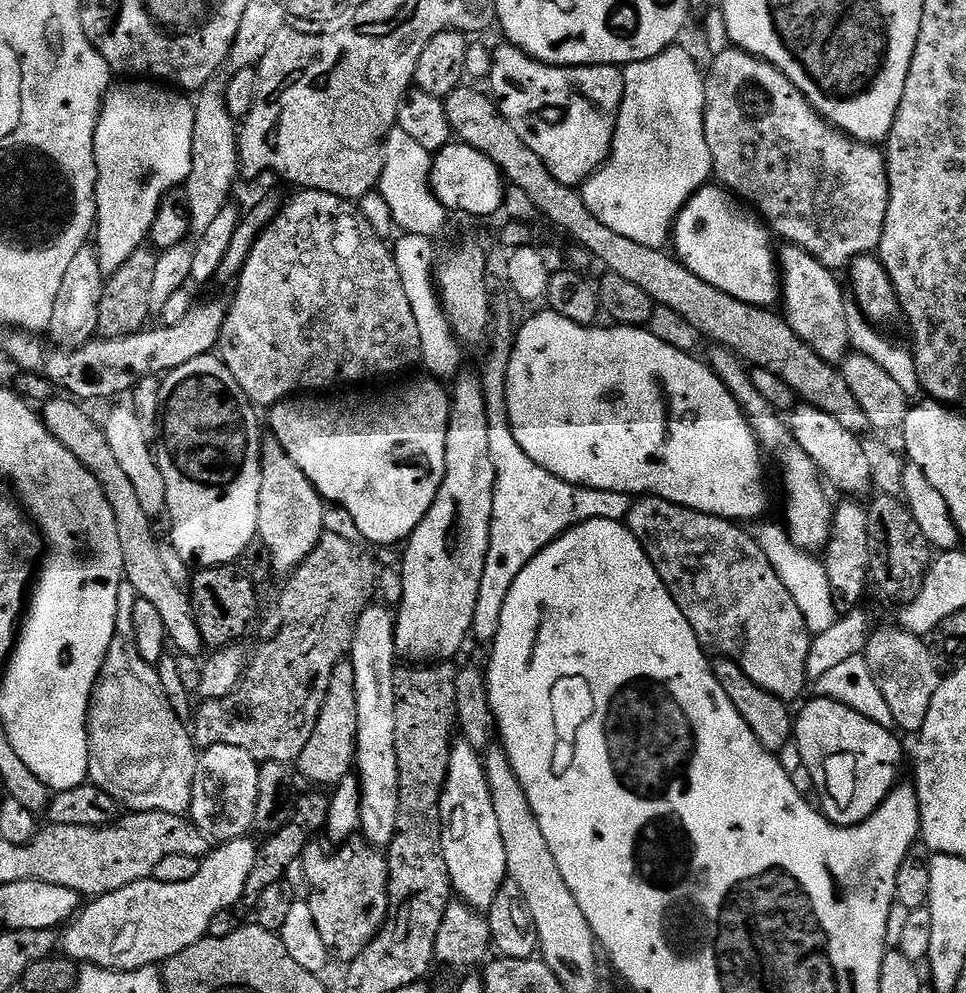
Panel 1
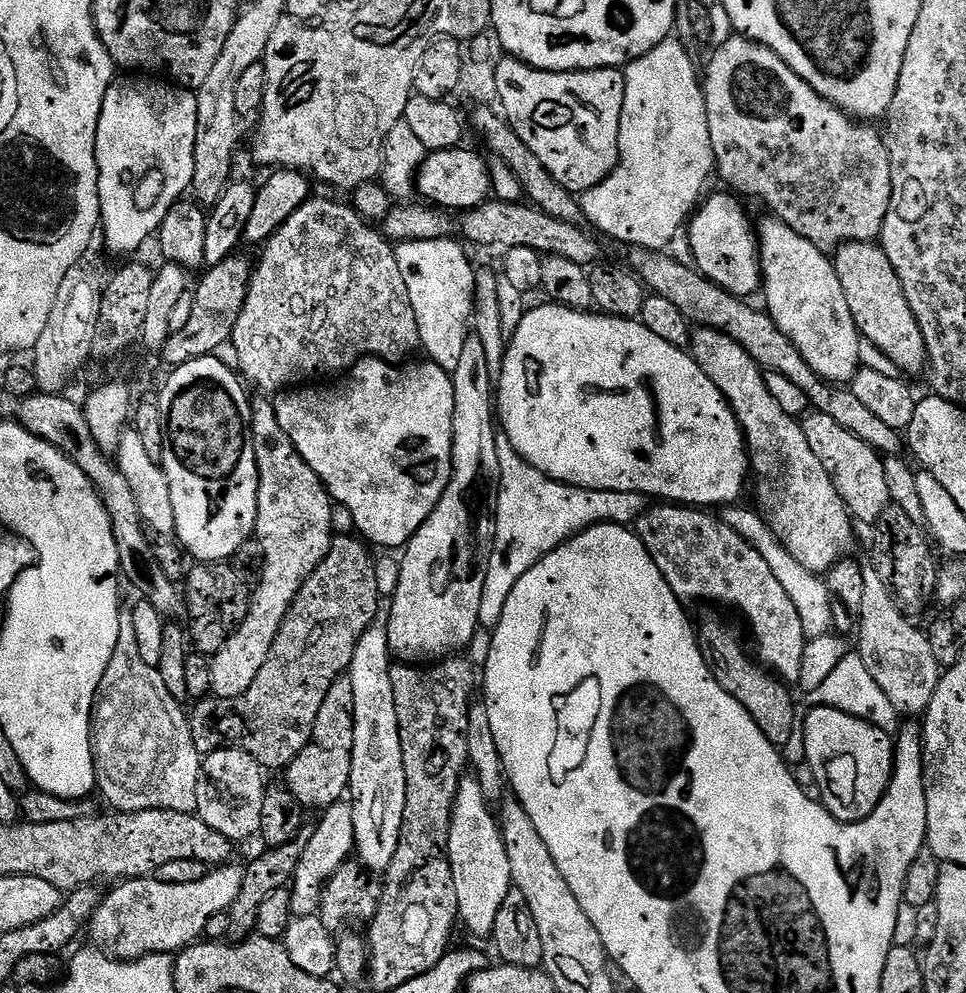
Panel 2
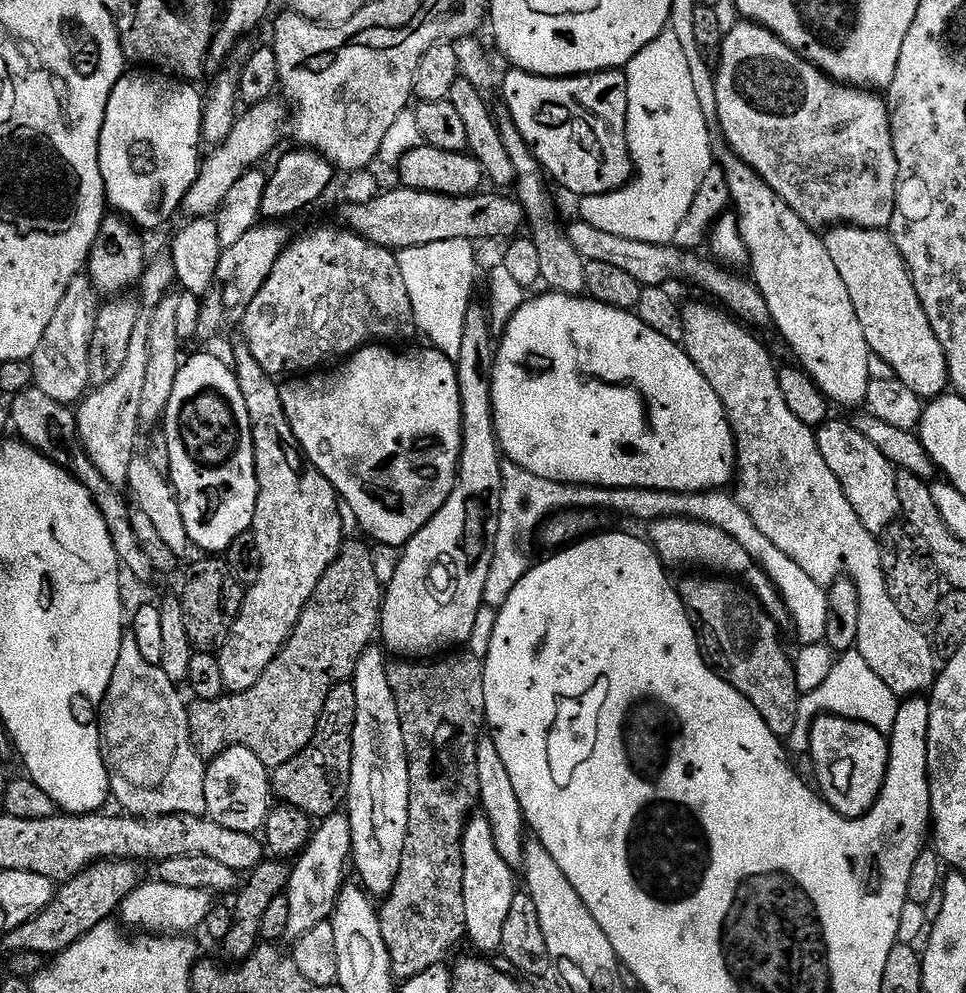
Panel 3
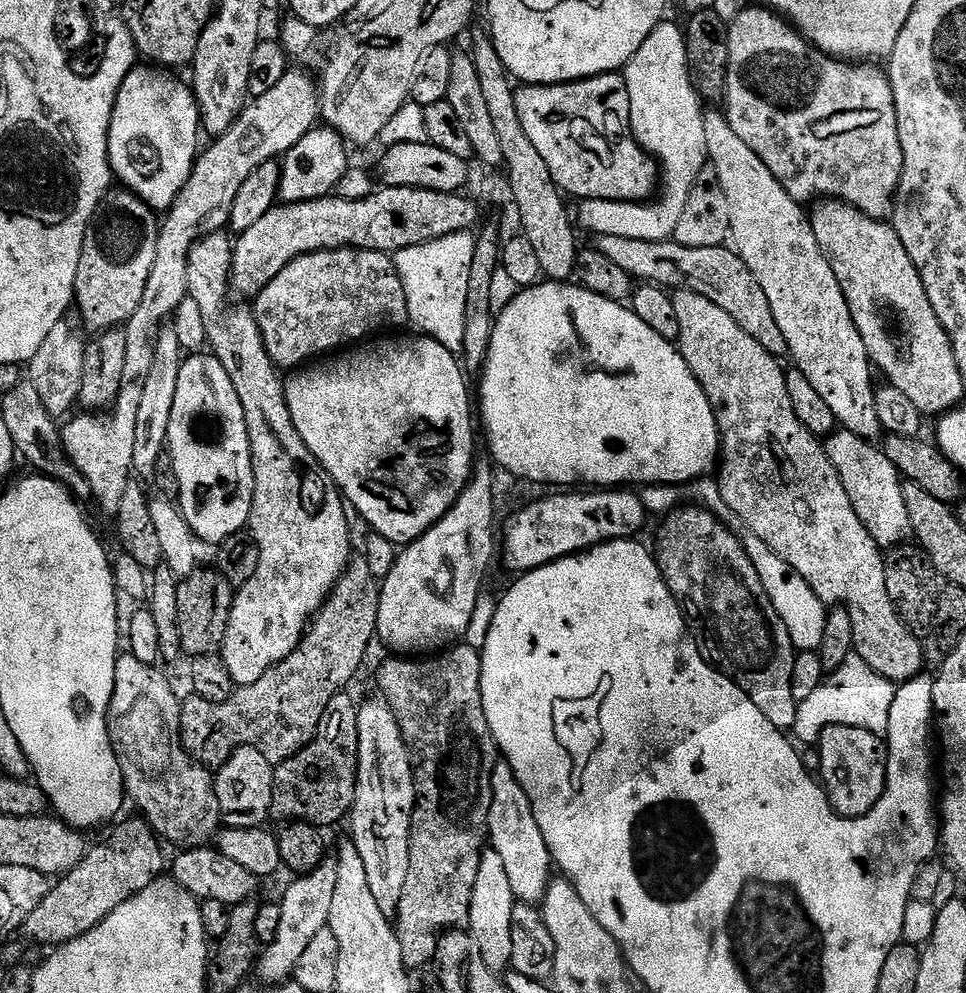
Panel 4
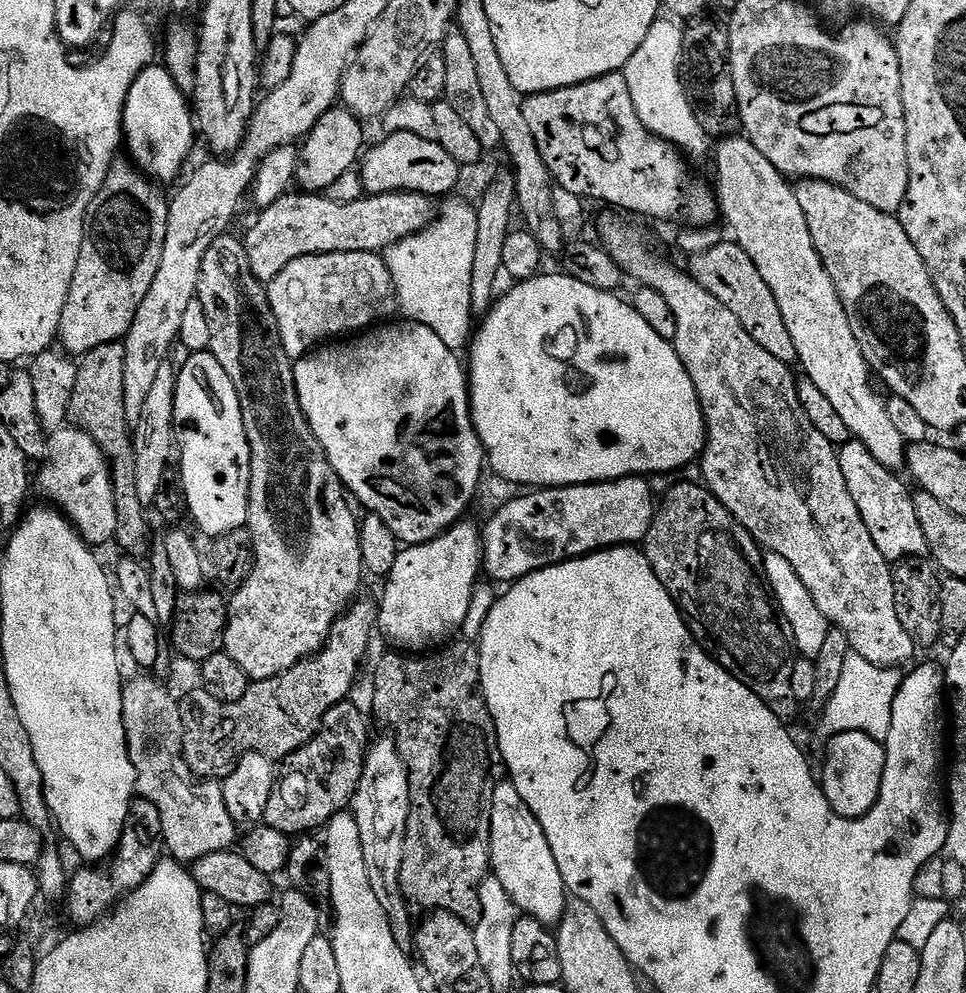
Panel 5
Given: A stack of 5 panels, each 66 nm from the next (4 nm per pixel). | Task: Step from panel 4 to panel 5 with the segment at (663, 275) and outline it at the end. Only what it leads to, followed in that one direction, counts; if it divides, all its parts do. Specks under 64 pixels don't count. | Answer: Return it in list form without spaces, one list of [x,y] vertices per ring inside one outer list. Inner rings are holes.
[[[723,242],[714,245],[712,250],[706,253],[693,255],[686,264],[688,275],[702,286],[702,290],[708,290],[742,322],[742,330],[762,346],[769,354],[774,354],[778,362],[789,366],[797,363],[794,342],[790,338],[790,330],[786,330],[786,322],[782,322],[782,310],[778,310],[778,302],[774,299],[774,294],[770,291],[770,286],[762,279],[762,274],[758,274],[758,266],[750,259],[750,254],[742,250],[735,242]]]

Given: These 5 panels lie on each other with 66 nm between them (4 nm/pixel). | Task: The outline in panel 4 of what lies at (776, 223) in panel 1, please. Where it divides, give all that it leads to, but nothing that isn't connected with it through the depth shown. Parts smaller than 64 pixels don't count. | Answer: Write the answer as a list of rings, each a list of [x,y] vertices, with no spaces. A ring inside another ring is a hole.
[[[744,6],[741,7],[738,18],[728,24],[728,85],[724,88],[722,104],[725,104],[723,107],[726,109],[730,126],[734,126],[734,134],[738,134],[738,138],[742,138],[742,142],[746,142],[746,146],[750,146],[750,150],[754,150],[754,154],[758,154],[758,158],[766,162],[766,170],[770,170],[770,174],[774,174],[774,178],[782,182],[790,198],[801,202],[812,199],[815,201],[817,198],[840,200],[875,220],[887,221],[891,217],[896,208],[902,178],[902,142],[898,142],[898,118],[894,110],[892,84],[888,81],[887,71],[883,67],[872,62],[849,62],[838,60],[835,56],[826,56],[809,44],[784,17],[773,12],[771,8]]]

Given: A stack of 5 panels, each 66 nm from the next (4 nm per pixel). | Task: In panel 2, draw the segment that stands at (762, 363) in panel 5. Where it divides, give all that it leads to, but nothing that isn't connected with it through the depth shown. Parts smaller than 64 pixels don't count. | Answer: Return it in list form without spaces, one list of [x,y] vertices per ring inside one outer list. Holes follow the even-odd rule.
[[[697,327],[692,333],[690,354],[702,366],[702,374],[718,386],[718,390],[726,398],[726,402],[732,407],[736,420],[740,423],[740,431],[744,434],[744,442],[748,449],[748,462],[751,475],[756,476],[756,501],[755,507],[770,530],[794,554],[797,562],[802,562],[806,570],[817,574],[826,574],[840,560],[849,555],[848,552],[856,544],[856,532],[854,521],[848,508],[842,502],[838,490],[834,490],[834,482],[830,482],[830,474],[822,467],[822,462],[814,458],[814,450],[810,450],[810,442],[806,442],[804,425],[797,417],[786,414],[782,406],[766,390],[764,381],[765,369],[761,368],[756,360],[734,338],[722,334],[713,328]],[[864,568],[864,585],[866,594],[862,594],[858,654],[862,662],[866,662],[866,670],[870,670],[874,682],[878,682],[878,686],[882,686],[886,693],[886,698],[890,698],[890,706],[894,706],[901,717],[923,717],[942,675],[941,666],[934,658],[934,650],[927,635],[921,629],[919,632],[912,625],[915,623],[898,610],[890,590],[882,586],[882,578],[878,578],[875,568]]]

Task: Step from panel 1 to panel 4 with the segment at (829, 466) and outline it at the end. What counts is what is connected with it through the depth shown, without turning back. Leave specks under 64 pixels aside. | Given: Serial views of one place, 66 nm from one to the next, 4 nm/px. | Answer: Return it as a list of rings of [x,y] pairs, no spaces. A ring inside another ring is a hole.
[[[837,430],[823,441],[826,454],[831,458],[834,470],[838,478],[842,478],[842,486],[846,486],[846,495],[850,497],[850,506],[854,506],[854,514],[862,518],[862,526],[874,538],[881,550],[891,550],[907,541],[912,536],[912,527],[910,526],[910,514],[906,514],[906,502],[902,499],[902,490],[904,484],[900,471],[886,458],[883,447],[877,446],[871,440],[863,440],[858,434]]]

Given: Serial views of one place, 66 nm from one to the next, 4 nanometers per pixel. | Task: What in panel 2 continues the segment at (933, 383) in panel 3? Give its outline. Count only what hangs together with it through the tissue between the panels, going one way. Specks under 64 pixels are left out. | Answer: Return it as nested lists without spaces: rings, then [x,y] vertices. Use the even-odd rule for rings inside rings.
[[[876,242],[842,244],[835,249],[834,263],[838,274],[838,282],[842,282],[842,291],[846,294],[846,302],[850,305],[850,314],[854,314],[856,329],[860,332],[861,337],[867,343],[869,340],[894,367],[901,368],[901,370],[896,370],[903,373],[905,377],[916,376],[919,372],[921,375],[928,363],[926,342],[922,338],[918,318],[914,318],[914,310],[910,310],[910,302],[906,302],[902,282],[898,282],[898,274],[894,274],[894,266],[890,266],[890,258],[886,258],[884,249]]]

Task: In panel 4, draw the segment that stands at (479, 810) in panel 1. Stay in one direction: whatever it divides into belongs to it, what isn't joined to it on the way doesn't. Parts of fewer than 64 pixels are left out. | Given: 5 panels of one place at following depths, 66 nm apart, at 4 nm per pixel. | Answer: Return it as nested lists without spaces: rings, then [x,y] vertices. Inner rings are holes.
[[[491,850],[481,851],[478,876],[474,878],[474,890],[470,898],[467,931],[478,946],[478,954],[482,954],[482,962],[486,962],[486,966],[490,966],[490,970],[497,974],[503,973],[512,963],[510,950],[514,945],[510,942],[510,930],[516,903],[518,901],[514,890],[510,890],[510,878],[506,875],[506,866],[502,866],[502,858],[498,858],[498,854]]]

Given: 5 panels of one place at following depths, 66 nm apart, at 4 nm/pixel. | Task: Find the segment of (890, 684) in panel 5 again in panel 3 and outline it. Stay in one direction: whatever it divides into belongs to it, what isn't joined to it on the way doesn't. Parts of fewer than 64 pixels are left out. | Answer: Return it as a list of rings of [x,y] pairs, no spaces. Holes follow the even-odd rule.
[[[853,650],[843,653],[830,670],[826,682],[822,682],[822,686],[801,695],[794,730],[786,738],[787,749],[796,756],[807,755],[811,751],[810,730],[820,715],[846,717],[848,720],[873,726],[879,733],[891,735],[900,705],[901,701],[894,694],[894,690],[890,690],[890,686],[886,686],[886,682],[882,682],[882,678],[878,678],[874,670],[870,670],[870,665],[860,652]]]

